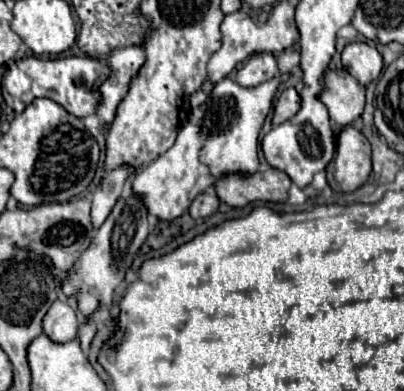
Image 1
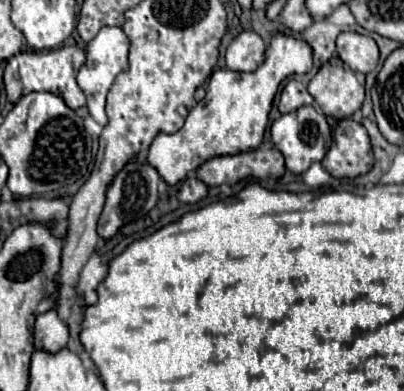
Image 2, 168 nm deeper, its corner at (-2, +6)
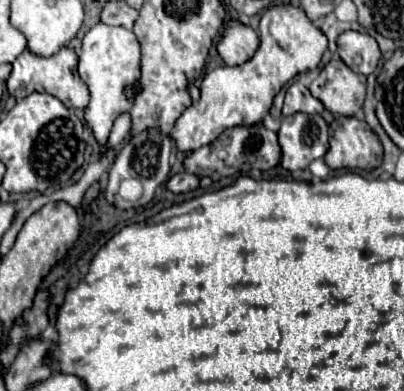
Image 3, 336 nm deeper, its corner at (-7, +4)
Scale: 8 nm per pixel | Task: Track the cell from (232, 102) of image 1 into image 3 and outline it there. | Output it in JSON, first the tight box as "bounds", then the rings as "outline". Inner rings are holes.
{"bounds":[170,6,328,152],"outline":[[[274,6],[268,8],[260,20],[260,48],[248,64],[220,66],[204,74],[200,86],[200,102],[190,106],[170,132],[180,152],[194,152],[206,144],[212,144],[224,130],[234,126],[262,124],[270,112],[274,96],[296,74],[318,68],[322,54],[328,46],[326,36],[304,16],[302,8]]]}

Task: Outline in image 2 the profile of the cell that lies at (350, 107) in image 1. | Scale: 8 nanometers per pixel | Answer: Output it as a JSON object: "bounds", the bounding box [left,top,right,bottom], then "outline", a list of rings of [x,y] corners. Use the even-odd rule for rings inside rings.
{"bounds":[309,60,363,120],"outline":[[[339,60],[325,62],[311,78],[309,94],[323,108],[325,116],[337,120],[351,118],[351,114],[363,104],[363,76]]]}

